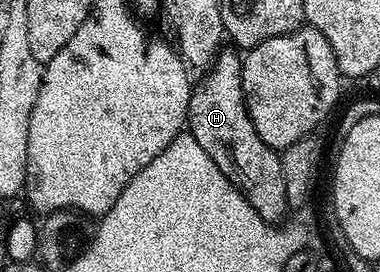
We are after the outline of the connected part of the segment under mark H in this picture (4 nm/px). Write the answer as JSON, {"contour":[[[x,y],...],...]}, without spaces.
{"contour":[[[221,49],[211,66],[203,71],[201,78],[204,79],[192,87],[186,130],[194,136],[194,140],[198,140],[198,144],[202,144],[206,156],[210,156],[210,160],[214,160],[214,164],[218,164],[225,176],[240,189],[241,196],[248,201],[250,208],[254,208],[254,212],[258,212],[258,216],[267,222],[276,224],[290,210],[281,155],[270,149],[262,136],[258,136],[254,120],[250,120],[242,88],[243,67],[241,55],[235,49]]]}

